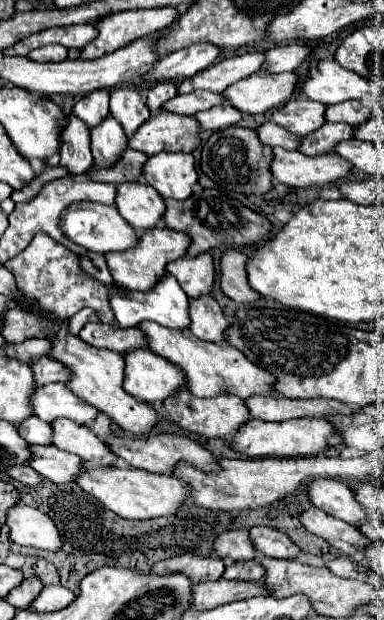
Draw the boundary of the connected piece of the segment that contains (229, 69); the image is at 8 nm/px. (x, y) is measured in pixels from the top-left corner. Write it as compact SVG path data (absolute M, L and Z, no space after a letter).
M247 52L241 56L233 56L221 60L207 70L195 74L195 78L187 78L179 86L179 94L187 94L193 90L209 90L209 92L223 92L227 86L255 74L265 62L265 54L261 52Z

